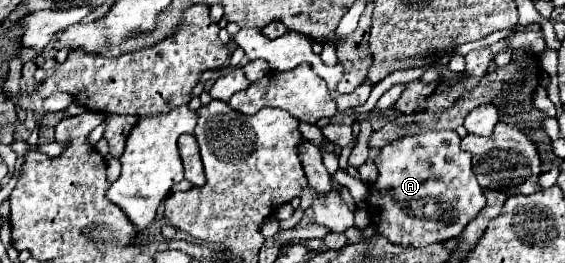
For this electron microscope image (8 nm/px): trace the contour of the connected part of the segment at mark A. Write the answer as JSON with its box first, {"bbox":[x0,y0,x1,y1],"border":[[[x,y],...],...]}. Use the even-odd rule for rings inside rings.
{"bbox":[367,131,485,247],"border":[[[427,131],[381,149],[375,157],[379,177],[369,185],[367,201],[371,223],[379,235],[403,247],[425,247],[461,235],[467,221],[485,205],[485,195],[471,171],[471,155],[461,151],[459,143],[455,131]],[[431,169],[441,169],[441,179]],[[445,171],[453,171],[453,175],[445,175]]]}

